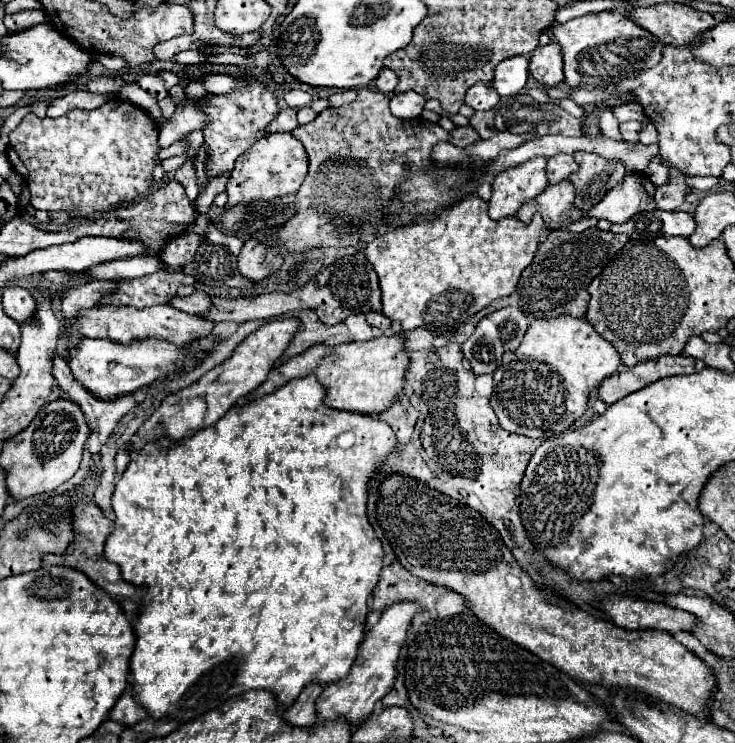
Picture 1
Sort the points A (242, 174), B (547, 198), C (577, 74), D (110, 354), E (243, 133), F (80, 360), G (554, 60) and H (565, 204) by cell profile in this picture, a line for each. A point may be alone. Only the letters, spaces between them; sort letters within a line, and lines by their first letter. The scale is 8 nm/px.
A
B H
C
D F
E
G

